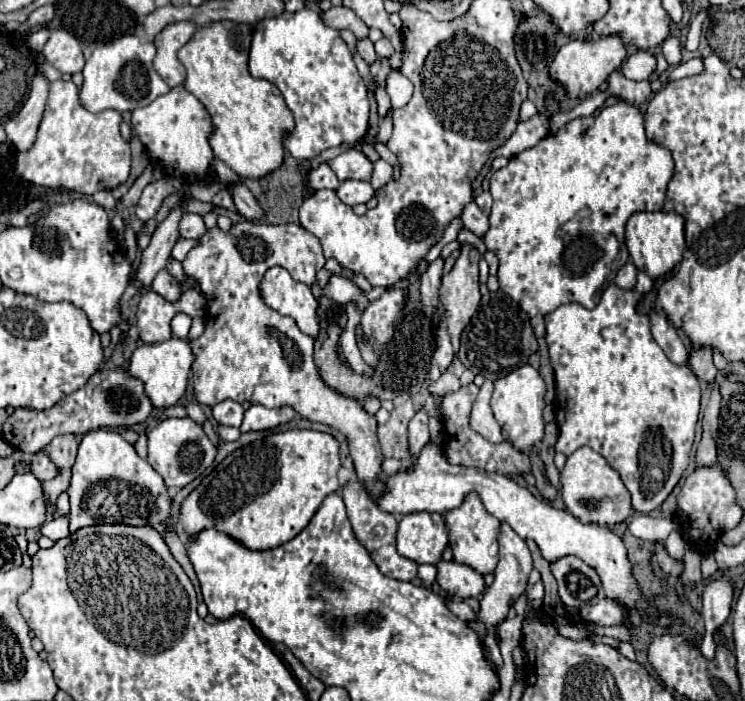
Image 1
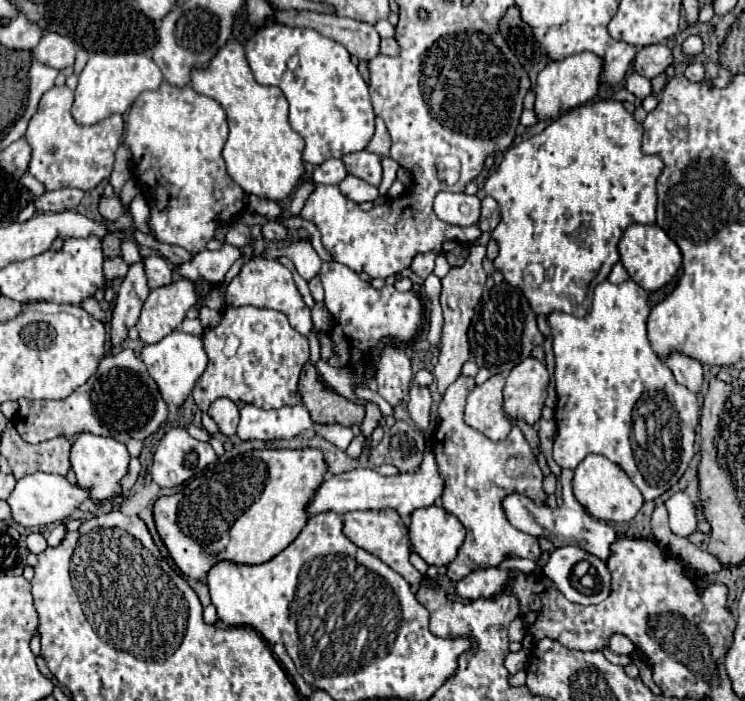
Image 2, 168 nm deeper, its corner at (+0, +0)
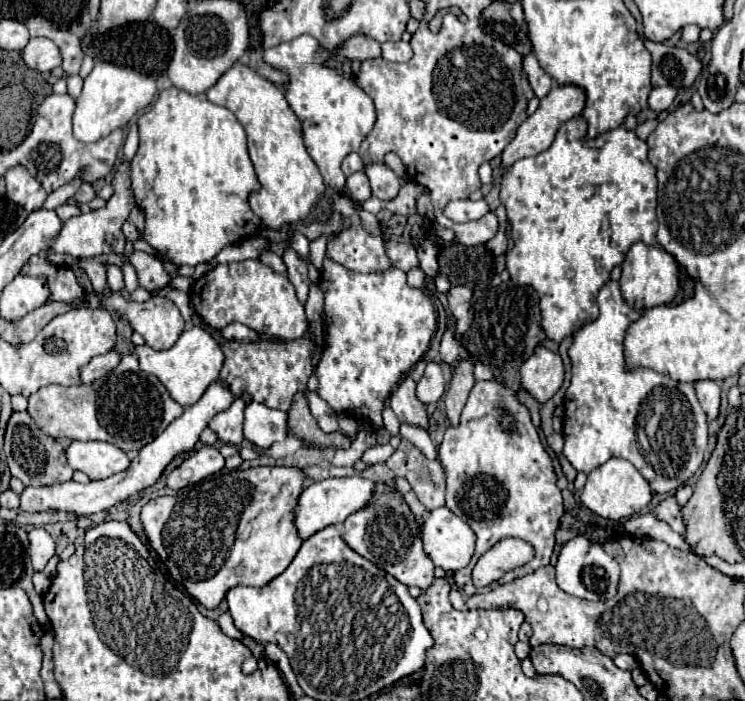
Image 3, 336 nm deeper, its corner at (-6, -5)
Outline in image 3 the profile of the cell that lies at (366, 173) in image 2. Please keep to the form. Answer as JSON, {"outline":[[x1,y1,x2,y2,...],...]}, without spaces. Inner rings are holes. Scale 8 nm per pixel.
{"outline":[[365,164,363,172,367,174,367,178,371,182,373,196,377,196,379,200,391,200,397,196,399,188,401,188,399,176,387,164,371,164,371,166]]}

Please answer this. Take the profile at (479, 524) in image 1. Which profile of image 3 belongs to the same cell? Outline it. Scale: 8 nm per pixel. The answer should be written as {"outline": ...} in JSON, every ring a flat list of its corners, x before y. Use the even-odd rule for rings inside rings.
{"outline":[[475,382,469,392,467,404,461,414,459,426,449,426,439,446,439,460,447,480,447,508,463,518,475,532,475,554,471,562,453,574,453,582,461,594,488,592,491,587,475,588,471,582,471,570,475,562,503,538,519,538,535,548,531,562,507,572,499,584,513,582,519,576,535,572,549,564,555,546,555,532,559,518,563,516,561,490,557,488,557,476,553,472,551,458,543,448,535,426,531,424,529,410,521,406,515,394,501,382],[499,408,507,408,517,422,517,432,509,434,499,424]]}

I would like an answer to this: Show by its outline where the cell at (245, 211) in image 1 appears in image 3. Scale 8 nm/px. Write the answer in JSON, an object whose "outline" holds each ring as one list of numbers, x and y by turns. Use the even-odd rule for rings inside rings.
{"outline":[[285,248,283,262,287,266,289,280,293,282,295,290,297,290,297,298,301,302,305,302,307,300,307,292,309,292,309,284,311,284,311,280,307,278,307,262,303,258,299,258,299,254,293,248]]}

